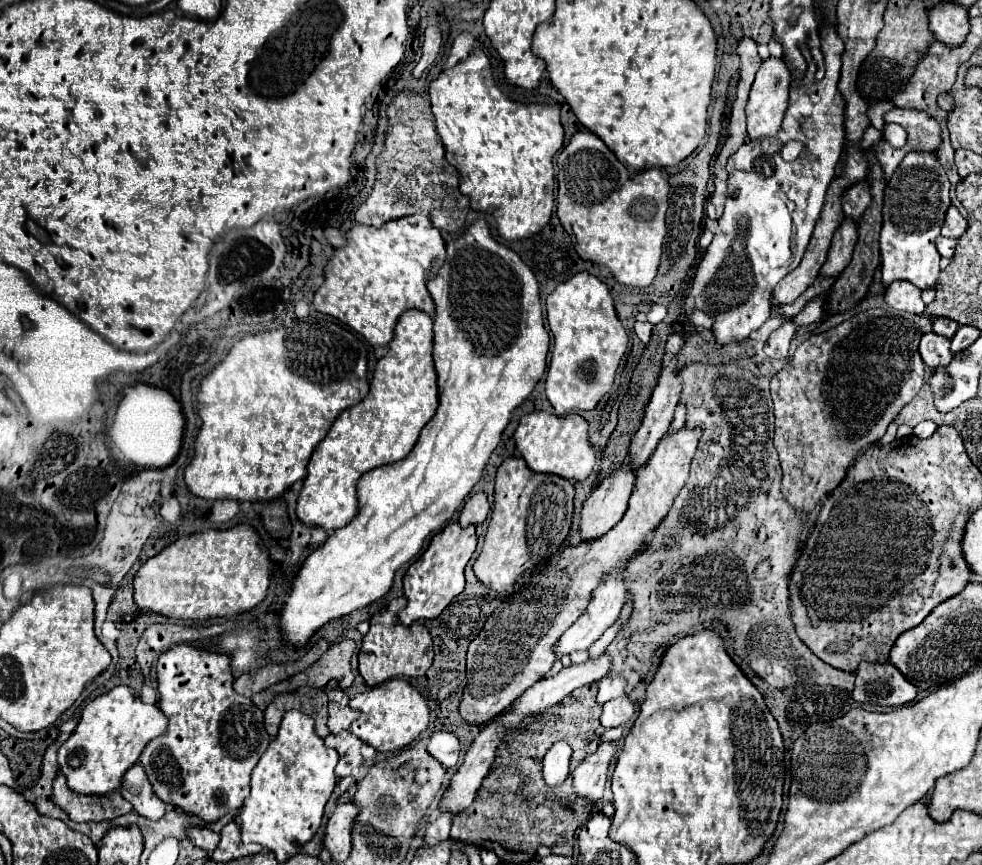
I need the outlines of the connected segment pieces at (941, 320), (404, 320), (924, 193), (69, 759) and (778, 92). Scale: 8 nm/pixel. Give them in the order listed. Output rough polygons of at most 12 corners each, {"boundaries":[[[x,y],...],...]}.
{"boundaries":[[[945,317],[933,319],[933,331],[937,335],[951,337],[955,335],[957,325]],[[433,319],[395,325],[367,397],[315,447],[297,519],[335,531],[357,479],[403,459],[439,403]],[[911,151],[883,195],[881,281],[935,287],[949,209],[937,155]],[[119,685],[59,747],[67,785],[119,789],[167,717]],[[761,63],[745,107],[751,139],[779,131],[791,71]]]}

